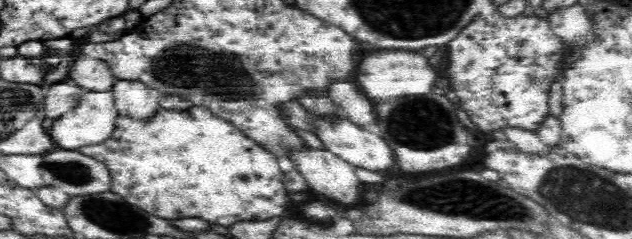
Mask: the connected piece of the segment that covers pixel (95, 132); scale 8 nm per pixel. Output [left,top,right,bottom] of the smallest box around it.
[49,91,120,150]

